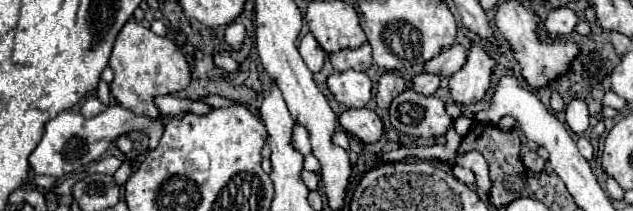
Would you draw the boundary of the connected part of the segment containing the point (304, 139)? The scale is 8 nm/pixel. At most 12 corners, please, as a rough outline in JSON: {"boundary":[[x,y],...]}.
{"boundary":[[294,127],[294,147],[310,155],[310,133],[306,127]]}

